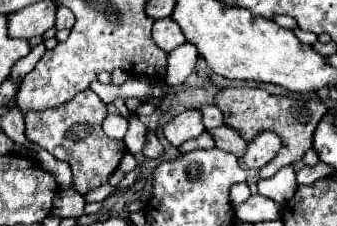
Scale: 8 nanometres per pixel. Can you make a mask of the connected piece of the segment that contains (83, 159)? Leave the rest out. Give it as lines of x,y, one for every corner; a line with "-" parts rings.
86,88
66,104
38,112
26,112
24,136
32,144
38,144
40,148
48,150
54,158
68,162
74,174
74,190
84,194
90,188
106,184
108,176
118,168
122,156
126,154
126,146
122,140
114,140
104,134
102,130
104,118
106,118
106,104
90,88

